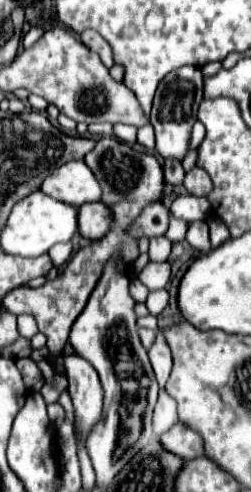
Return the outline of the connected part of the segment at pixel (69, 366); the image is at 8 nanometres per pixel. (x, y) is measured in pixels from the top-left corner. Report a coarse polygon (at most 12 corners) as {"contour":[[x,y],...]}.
{"contour":[[63,355],[69,395],[83,437],[101,417],[101,381],[93,365]]}

